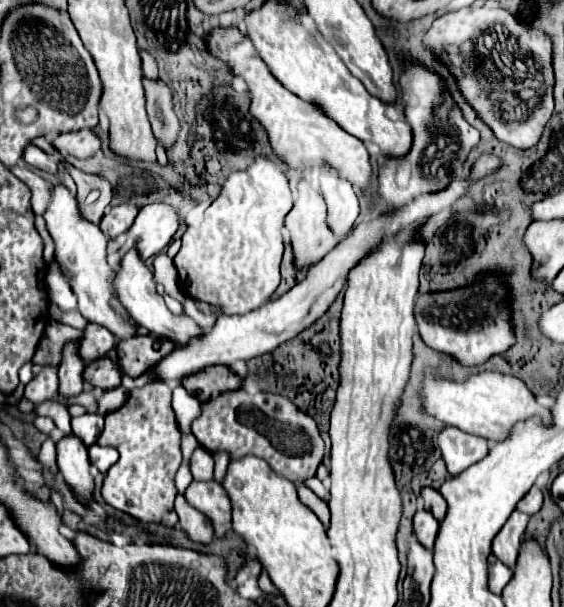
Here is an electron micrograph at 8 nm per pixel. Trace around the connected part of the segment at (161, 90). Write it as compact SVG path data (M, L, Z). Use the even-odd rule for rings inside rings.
M144 79L144 89L146 89L146 107L148 107L152 131L156 139L162 139L164 145L170 147L178 131L178 119L172 111L170 89L162 81L152 83L148 79Z

